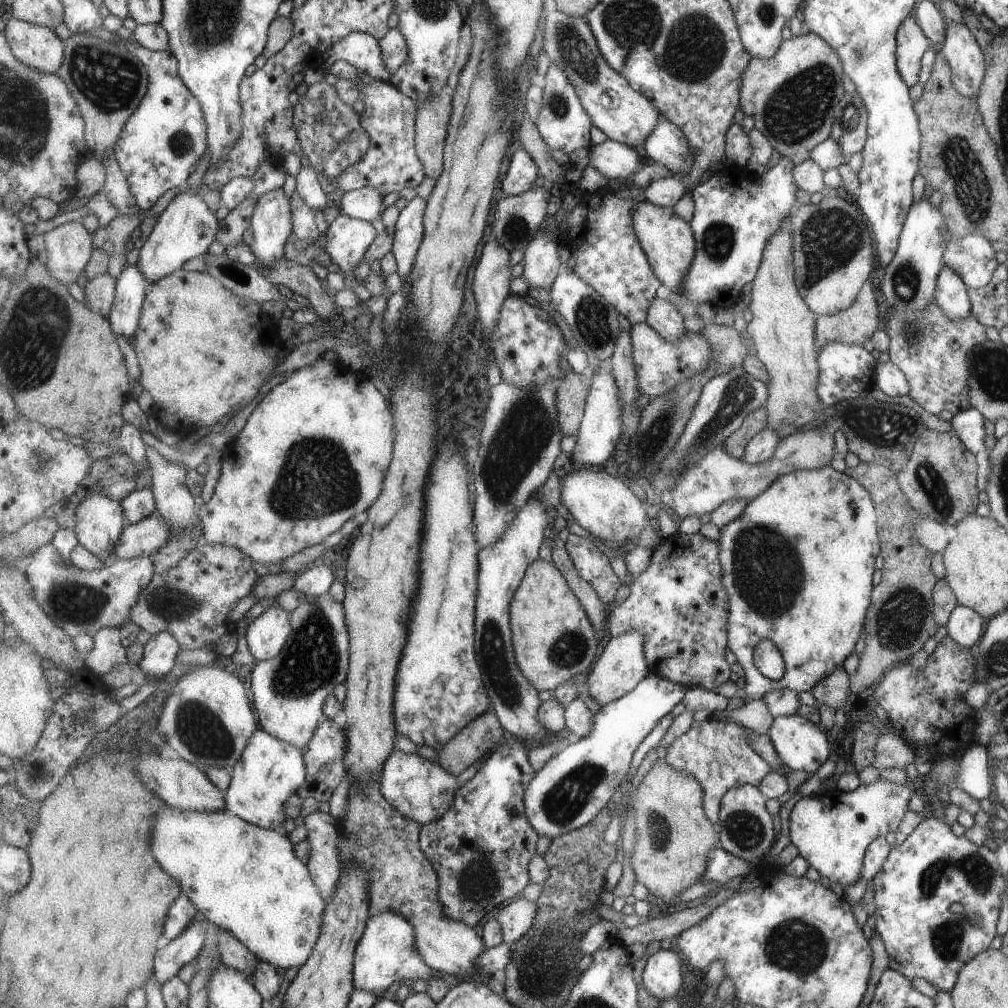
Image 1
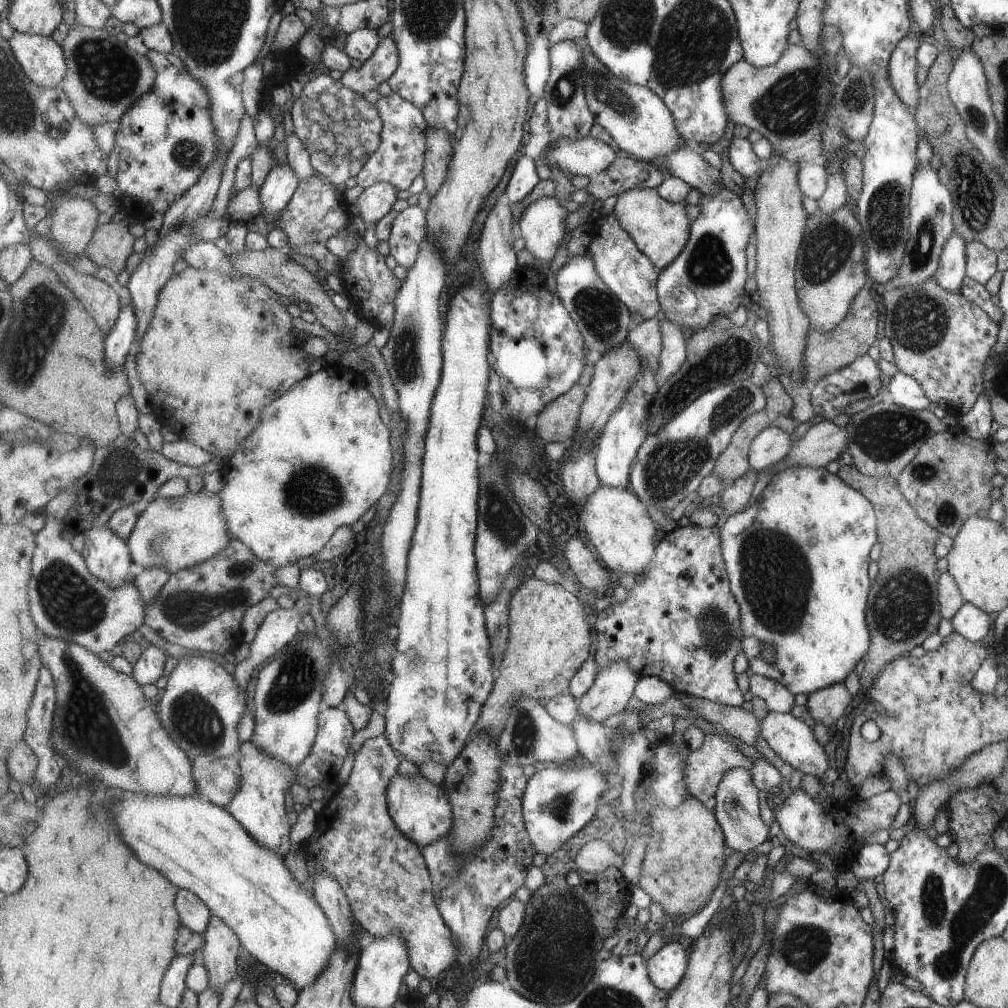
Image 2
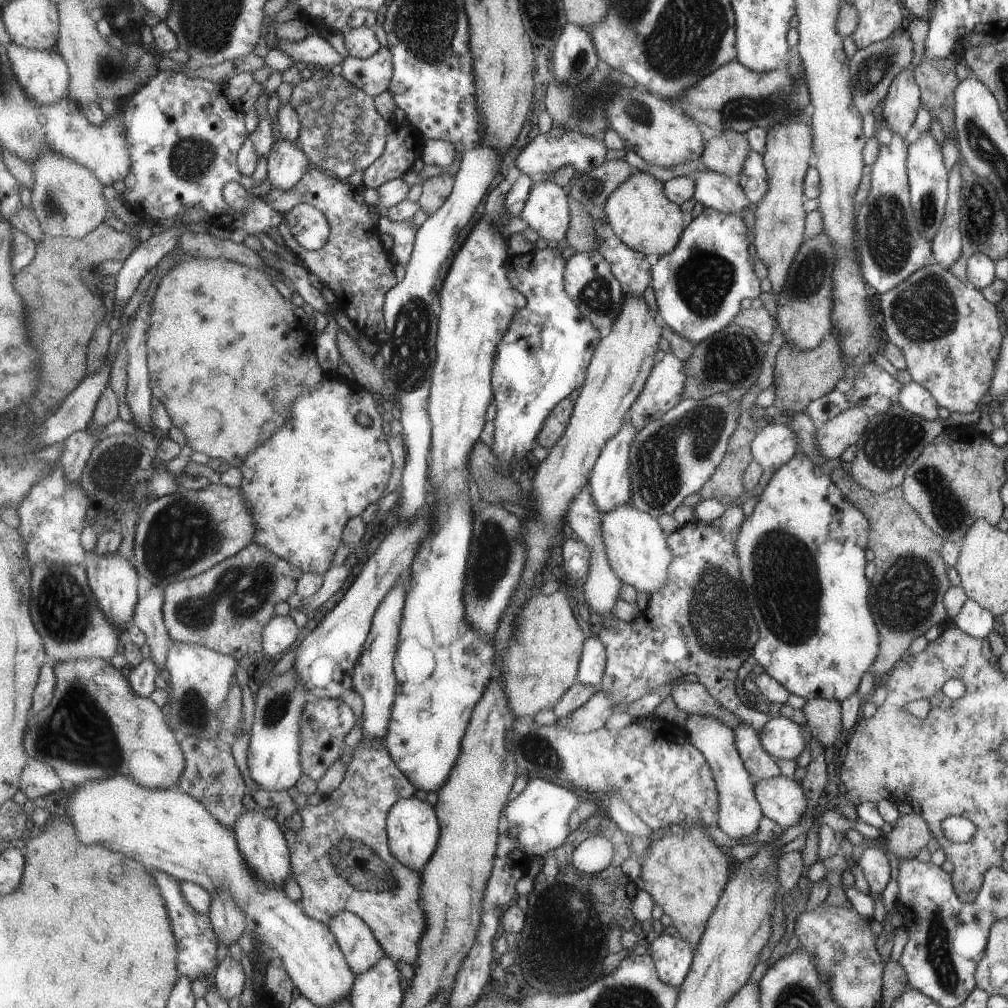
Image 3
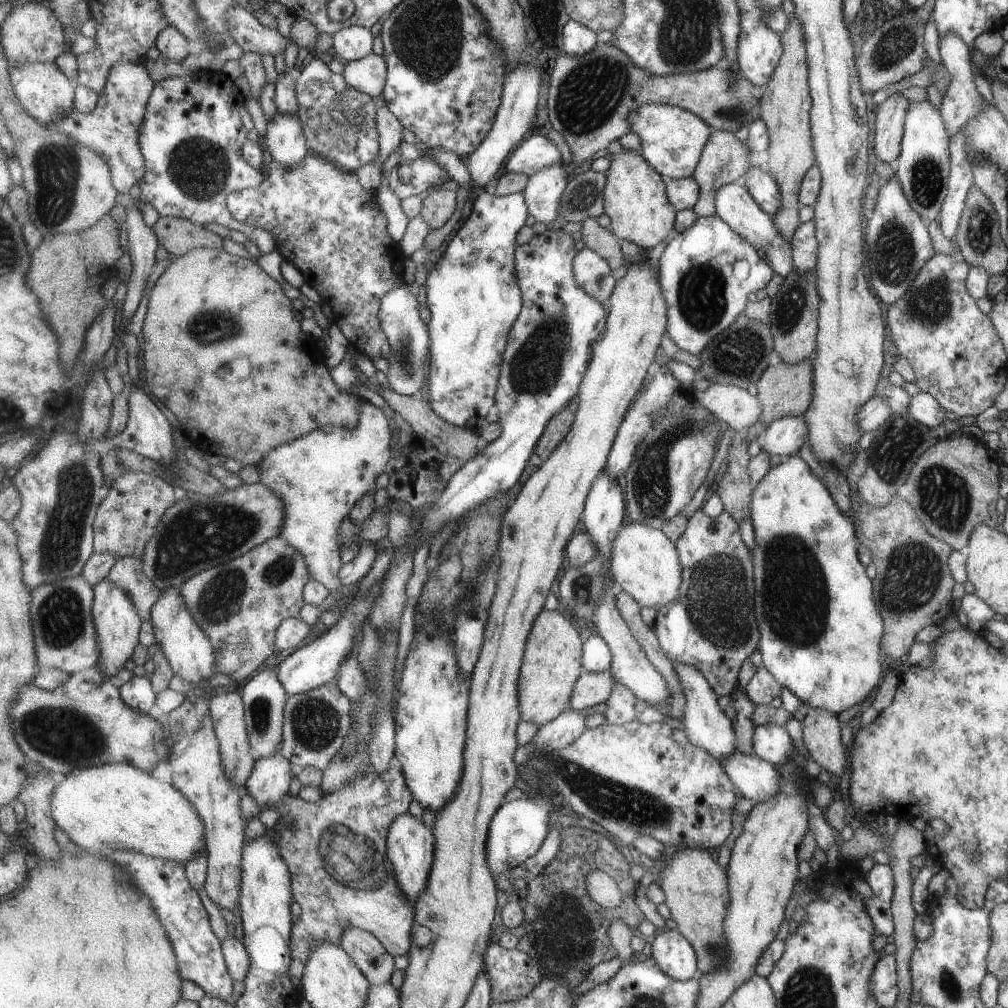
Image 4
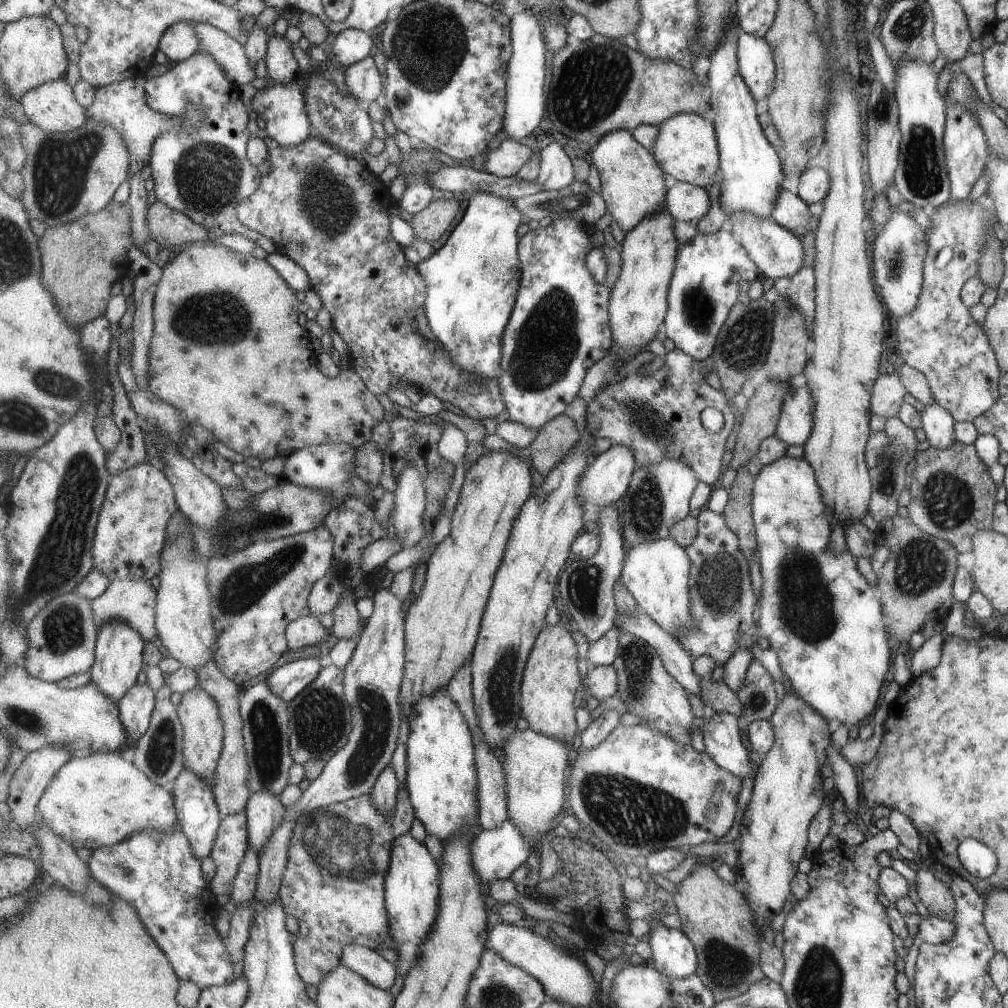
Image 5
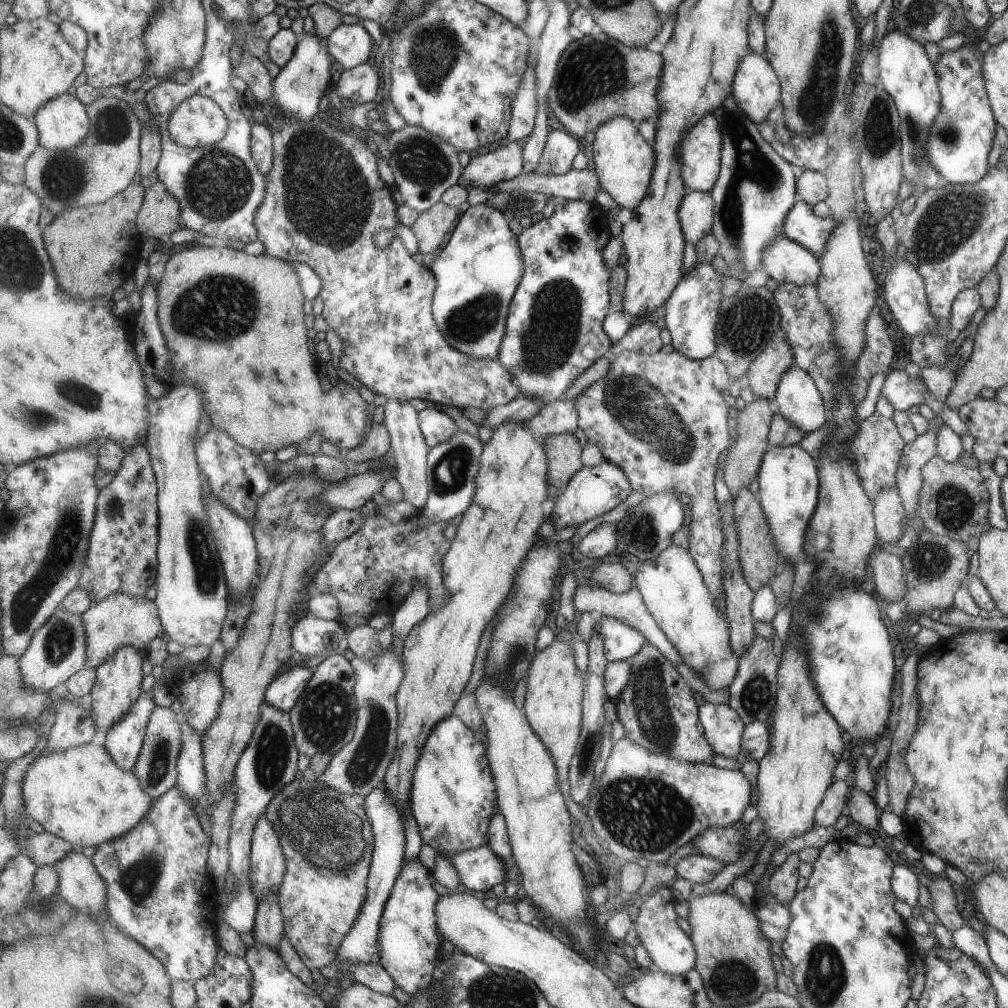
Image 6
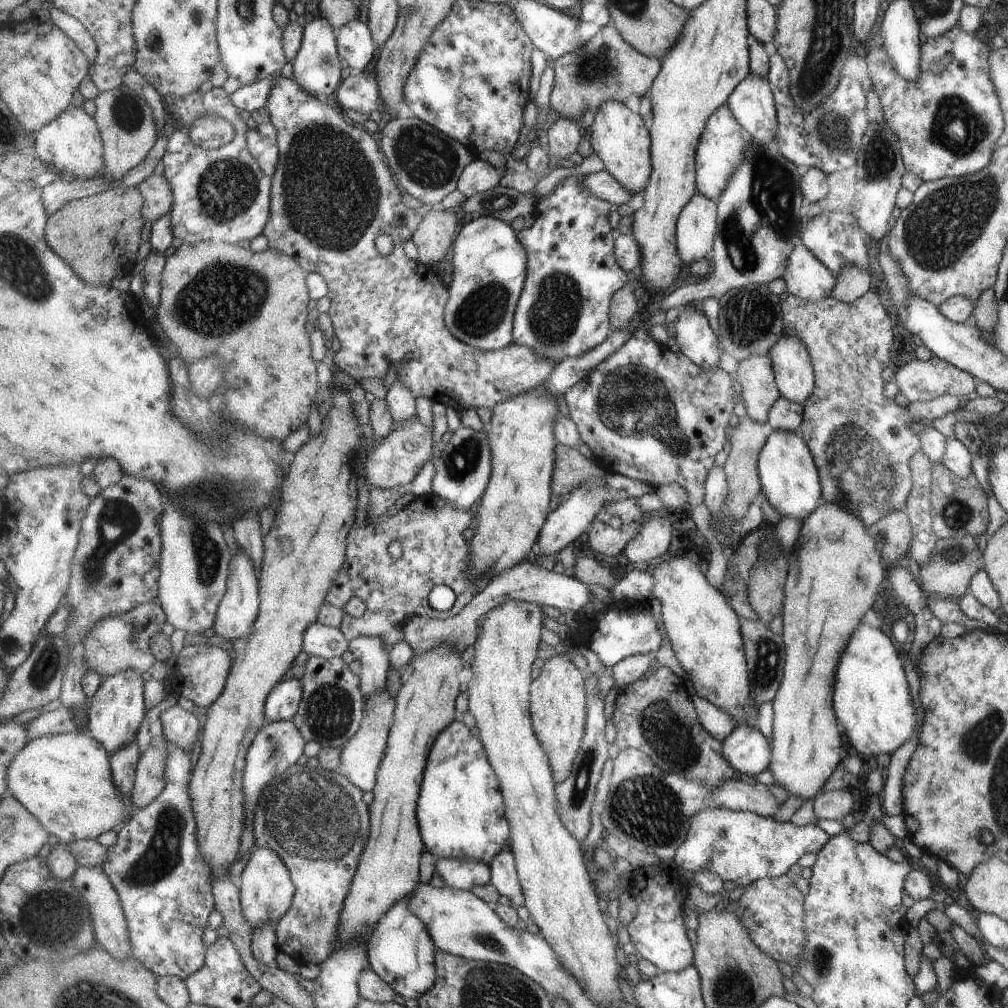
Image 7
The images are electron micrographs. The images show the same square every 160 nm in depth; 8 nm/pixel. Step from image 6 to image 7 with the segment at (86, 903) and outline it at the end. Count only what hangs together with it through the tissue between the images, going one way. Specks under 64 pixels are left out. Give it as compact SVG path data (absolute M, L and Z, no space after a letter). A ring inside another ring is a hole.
M81 865L72 877L72 883L81 891L92 908L92 917L96 924L96 939L99 944L119 961L127 961L134 956L130 928L120 894L104 868Z

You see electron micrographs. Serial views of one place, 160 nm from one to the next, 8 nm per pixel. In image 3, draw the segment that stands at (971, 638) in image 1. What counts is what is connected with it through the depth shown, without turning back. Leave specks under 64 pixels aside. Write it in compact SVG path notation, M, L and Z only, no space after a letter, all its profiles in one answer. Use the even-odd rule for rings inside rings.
M966 598L959 612L954 616L953 622L953 626L960 628L972 637L985 639L992 631L995 618L989 610L979 606L973 599Z

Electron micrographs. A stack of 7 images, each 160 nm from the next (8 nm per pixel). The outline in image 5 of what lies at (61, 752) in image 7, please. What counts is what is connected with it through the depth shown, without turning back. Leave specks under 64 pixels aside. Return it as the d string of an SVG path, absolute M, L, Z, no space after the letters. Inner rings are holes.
M101 750L89 756L71 757L52 778L38 810L46 825L65 842L94 852L123 842L139 831L176 829L179 820L174 800L172 791L156 785L137 768L132 757Z

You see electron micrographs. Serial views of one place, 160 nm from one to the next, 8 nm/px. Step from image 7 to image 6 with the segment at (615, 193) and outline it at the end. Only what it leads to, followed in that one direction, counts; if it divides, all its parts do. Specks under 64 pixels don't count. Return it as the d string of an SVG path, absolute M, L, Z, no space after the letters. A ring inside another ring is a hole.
M571 169L564 175L540 175L524 173L508 181L501 181L495 188L487 189L490 195L501 191L543 193L547 196L563 197L569 200L595 202L599 190L604 189L595 170Z

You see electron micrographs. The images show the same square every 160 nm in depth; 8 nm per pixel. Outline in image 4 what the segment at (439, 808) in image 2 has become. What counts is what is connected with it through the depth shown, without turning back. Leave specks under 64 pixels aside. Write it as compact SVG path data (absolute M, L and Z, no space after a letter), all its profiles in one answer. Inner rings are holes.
M403 813L396 818L388 834L388 855L395 867L396 881L405 893L408 902L415 906L420 895L428 888L428 880L436 855L436 836L434 829L419 818Z

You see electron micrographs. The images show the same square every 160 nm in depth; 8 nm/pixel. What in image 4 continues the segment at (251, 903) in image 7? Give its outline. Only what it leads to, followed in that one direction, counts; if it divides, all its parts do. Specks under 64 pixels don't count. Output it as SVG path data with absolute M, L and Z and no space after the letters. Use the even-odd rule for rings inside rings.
M281 745L280 750L275 753L273 756L270 756L266 759L259 759L256 761L256 767L253 769L252 775L247 781L245 792L255 799L258 800L265 808L262 809L272 809L280 804L280 801L289 793L291 790L291 772L295 772L296 767L292 762L282 755Z

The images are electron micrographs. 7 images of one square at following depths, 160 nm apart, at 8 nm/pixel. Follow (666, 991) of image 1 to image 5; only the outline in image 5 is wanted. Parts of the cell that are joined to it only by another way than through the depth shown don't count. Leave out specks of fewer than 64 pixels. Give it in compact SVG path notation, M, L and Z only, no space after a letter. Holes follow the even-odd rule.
M662 917L651 918L651 931L649 932L652 950L652 960L659 972L665 973L674 979L685 978L698 972L700 963L696 945L681 929L668 928L661 922Z

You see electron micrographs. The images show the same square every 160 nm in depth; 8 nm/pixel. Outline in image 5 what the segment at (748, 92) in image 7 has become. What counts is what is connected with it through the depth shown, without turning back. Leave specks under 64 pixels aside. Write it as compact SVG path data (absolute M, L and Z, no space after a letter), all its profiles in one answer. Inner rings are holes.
M742 32L738 40L740 73L760 106L775 88L776 65L765 39Z

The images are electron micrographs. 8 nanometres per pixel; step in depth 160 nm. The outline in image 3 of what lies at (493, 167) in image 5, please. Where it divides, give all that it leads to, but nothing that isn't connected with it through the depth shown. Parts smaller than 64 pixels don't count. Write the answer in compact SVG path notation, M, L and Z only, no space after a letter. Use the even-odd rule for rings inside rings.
M557 131L538 134L527 144L516 158L516 166L531 178L547 177L567 165L575 165L577 172L585 174L607 160L607 147L604 141L585 136L579 131Z

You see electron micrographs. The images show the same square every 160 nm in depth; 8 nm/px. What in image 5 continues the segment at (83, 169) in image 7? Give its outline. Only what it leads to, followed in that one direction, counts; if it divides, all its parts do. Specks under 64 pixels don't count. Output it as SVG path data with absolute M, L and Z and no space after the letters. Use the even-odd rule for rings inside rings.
M65 79L42 84L21 100L26 117L45 132L76 131L88 121L88 110Z

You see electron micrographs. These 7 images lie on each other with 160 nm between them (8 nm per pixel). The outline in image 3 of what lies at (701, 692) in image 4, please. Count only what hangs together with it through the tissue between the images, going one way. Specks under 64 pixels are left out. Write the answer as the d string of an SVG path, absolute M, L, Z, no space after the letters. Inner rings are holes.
M703 713L688 716L684 726L688 739L707 757L712 766L719 792L719 812L715 826L728 837L739 840L753 834L763 820L764 809L756 795L752 773L745 766L743 757L736 745L736 731L721 719Z

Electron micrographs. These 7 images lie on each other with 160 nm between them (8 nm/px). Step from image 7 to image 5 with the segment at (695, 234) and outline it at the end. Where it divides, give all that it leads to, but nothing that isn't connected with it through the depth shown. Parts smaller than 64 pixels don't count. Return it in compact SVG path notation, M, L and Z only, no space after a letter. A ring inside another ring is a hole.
M676 181L668 189L666 208L678 221L699 224L711 208L709 192L705 187Z

